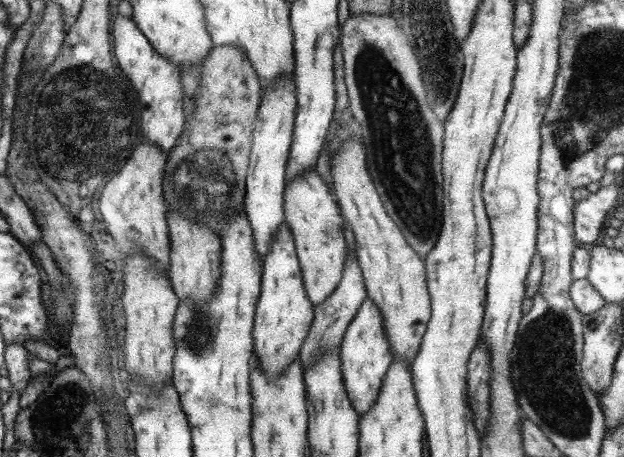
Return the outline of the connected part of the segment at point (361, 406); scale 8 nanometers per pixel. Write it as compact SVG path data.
M368 297L357 308L357 313L346 327L338 347L342 387L347 393L353 411L358 417L365 415L377 399L385 372L392 355L381 327L381 316Z

